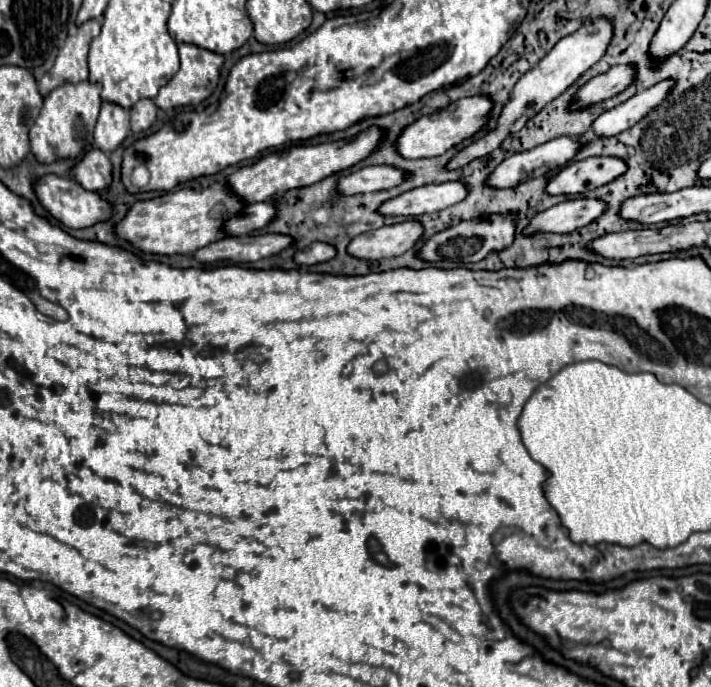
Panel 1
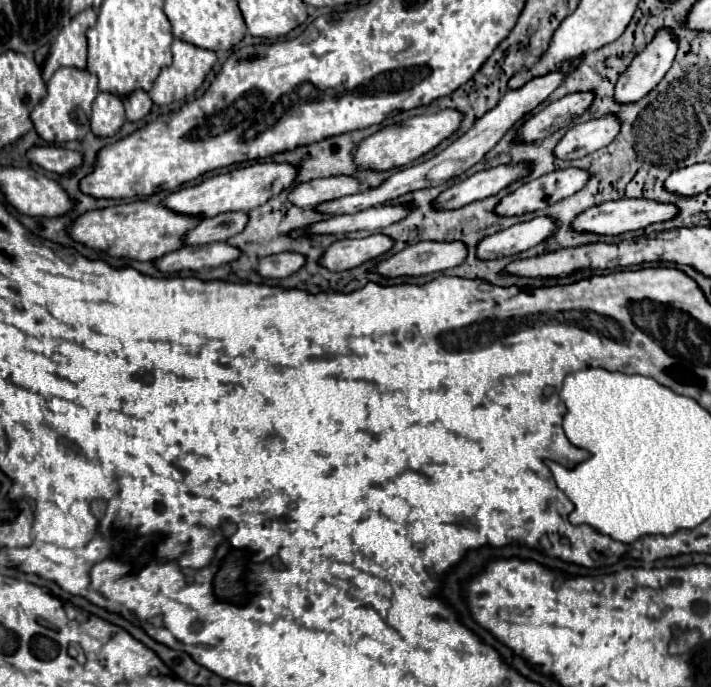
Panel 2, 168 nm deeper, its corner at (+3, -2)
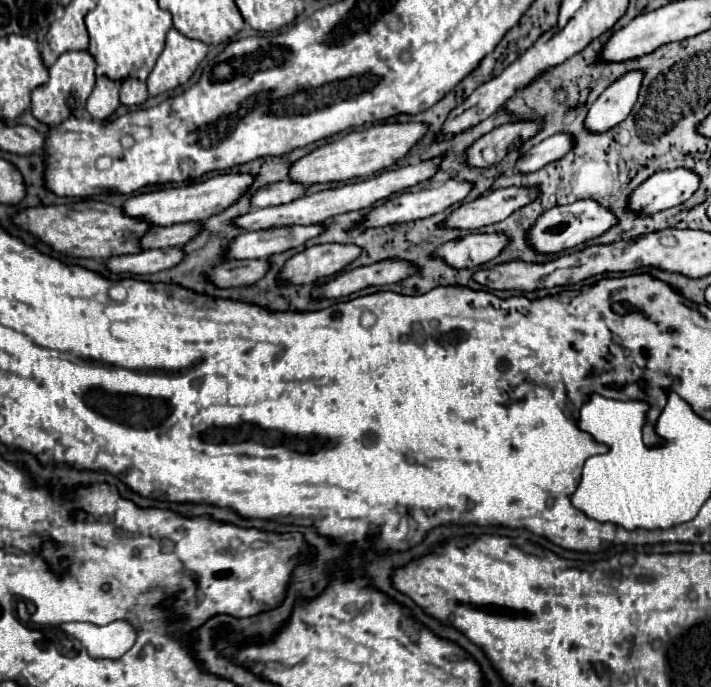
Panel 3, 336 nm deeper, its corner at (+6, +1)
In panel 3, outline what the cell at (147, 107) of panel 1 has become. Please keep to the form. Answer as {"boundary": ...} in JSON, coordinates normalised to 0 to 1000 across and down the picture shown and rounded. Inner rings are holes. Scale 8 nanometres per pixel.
{"boundary":[[[176,115],[170,121],[170,150],[179,156],[198,153],[207,147],[207,124],[193,115]]]}

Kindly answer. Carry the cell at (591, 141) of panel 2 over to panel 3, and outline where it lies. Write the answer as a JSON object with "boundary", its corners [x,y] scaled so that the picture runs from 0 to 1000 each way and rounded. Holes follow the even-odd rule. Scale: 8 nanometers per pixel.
{"boundary":[[[781,194],[772,202],[767,202],[758,211],[752,211],[736,229],[730,229],[727,243],[736,252],[755,249],[755,246],[761,246],[761,243],[767,243],[767,240],[772,240],[772,237],[795,229],[806,217],[806,208],[812,208],[806,202],[806,197],[800,197],[800,194]]]}

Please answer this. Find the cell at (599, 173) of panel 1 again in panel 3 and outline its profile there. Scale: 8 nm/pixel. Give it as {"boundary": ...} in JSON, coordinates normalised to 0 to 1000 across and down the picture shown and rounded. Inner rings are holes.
{"boundary":[[[713,272],[696,275],[662,295],[643,301],[629,319],[626,328],[643,333],[674,333],[699,322],[713,319],[722,307],[744,298],[755,290],[758,278],[752,272]]]}

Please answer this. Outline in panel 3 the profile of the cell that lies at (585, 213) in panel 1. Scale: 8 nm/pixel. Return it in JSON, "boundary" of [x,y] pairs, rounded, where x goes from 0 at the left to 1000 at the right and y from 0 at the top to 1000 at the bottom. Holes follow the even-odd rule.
{"boundary":[[[660,339],[648,348],[632,351],[615,362],[615,371],[634,389],[674,389],[691,377],[696,377],[716,348],[699,339]]]}

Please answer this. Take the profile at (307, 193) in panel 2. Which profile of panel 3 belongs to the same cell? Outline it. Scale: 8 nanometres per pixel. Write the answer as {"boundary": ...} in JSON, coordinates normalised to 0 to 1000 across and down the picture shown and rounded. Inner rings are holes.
{"boundary":[[[404,261],[404,263],[392,263],[392,266],[381,266],[376,272],[367,272],[353,287],[353,295],[356,295],[356,301],[398,298],[398,295],[426,287],[429,278],[432,278],[432,272],[426,266],[406,266],[406,261]]]}

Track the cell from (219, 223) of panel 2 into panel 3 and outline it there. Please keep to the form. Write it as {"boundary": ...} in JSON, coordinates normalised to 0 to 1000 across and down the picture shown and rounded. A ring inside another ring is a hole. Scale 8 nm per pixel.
{"boundary":[[[283,322],[271,325],[255,325],[255,328],[238,328],[238,330],[224,330],[215,328],[210,333],[210,342],[198,348],[201,362],[232,362],[232,360],[257,360],[283,336]]]}

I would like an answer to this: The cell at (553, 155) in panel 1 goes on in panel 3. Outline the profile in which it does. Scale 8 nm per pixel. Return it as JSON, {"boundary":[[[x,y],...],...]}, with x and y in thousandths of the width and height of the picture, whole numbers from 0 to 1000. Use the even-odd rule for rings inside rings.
{"boundary":[[[632,261],[620,272],[612,272],[612,275],[592,275],[586,281],[570,278],[567,284],[527,301],[513,328],[539,330],[550,325],[570,325],[570,322],[606,316],[612,310],[620,310],[648,295],[660,284],[662,275],[665,275],[665,266],[660,263]]]}

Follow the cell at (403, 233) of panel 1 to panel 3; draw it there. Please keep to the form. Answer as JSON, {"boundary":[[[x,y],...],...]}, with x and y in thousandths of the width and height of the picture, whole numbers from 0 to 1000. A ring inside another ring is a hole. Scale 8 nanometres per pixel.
{"boundary":[[[482,354],[440,357],[412,371],[401,383],[395,394],[395,406],[418,415],[443,412],[451,403],[480,397],[480,392],[494,386],[505,371],[508,371],[508,360],[502,357],[482,357]]]}

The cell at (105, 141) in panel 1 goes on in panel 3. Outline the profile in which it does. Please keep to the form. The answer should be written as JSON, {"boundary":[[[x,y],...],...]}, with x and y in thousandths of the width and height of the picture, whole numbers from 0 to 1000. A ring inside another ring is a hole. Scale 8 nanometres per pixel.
{"boundary":[[[139,112],[131,135],[122,144],[125,167],[136,176],[148,176],[165,162],[167,153],[167,121],[150,112]]]}

